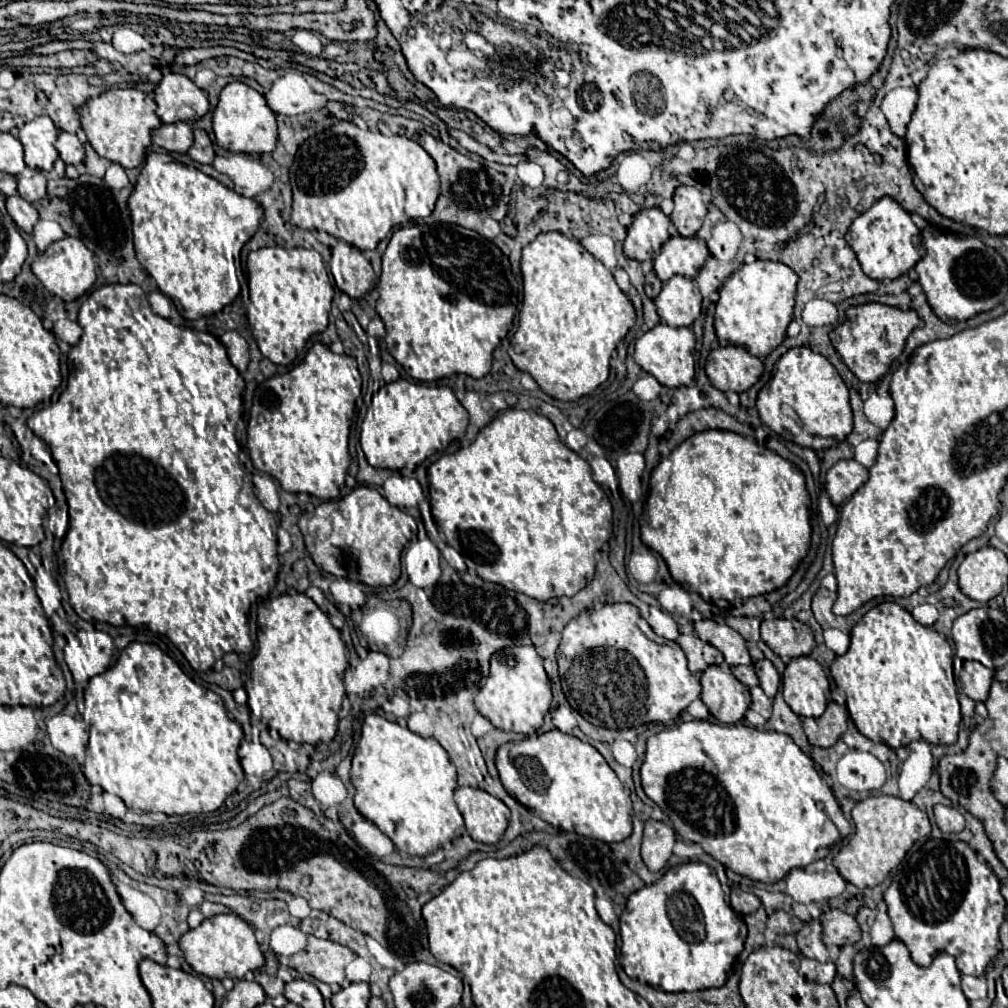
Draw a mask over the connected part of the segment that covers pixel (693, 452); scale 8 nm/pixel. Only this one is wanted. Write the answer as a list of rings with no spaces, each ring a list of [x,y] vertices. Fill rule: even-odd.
[[[712,430],[710,434],[700,432],[684,440],[678,448],[670,452],[668,458],[664,458],[654,470],[649,483],[649,493],[645,502],[644,512],[641,517],[641,539],[648,548],[656,550],[668,564],[670,574],[676,582],[682,584],[684,590],[698,592],[700,596],[710,602],[718,599],[734,600],[734,598],[752,598],[760,594],[768,594],[788,582],[788,578],[796,572],[800,560],[806,556],[810,548],[810,496],[806,490],[804,474],[798,466],[792,462],[780,458],[776,452],[768,450],[766,446],[760,446],[744,436],[738,436],[736,432],[722,432],[722,430]]]

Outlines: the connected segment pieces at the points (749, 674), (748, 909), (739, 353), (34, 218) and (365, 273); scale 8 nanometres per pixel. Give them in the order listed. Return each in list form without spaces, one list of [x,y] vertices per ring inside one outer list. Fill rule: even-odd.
[[[750,664],[750,666],[730,666],[730,672],[732,672],[744,686],[748,686],[748,688],[758,686],[758,676],[756,676],[752,664]]]
[[[733,887],[730,893],[730,905],[738,914],[752,914],[760,908],[760,900],[749,891]]]
[[[718,346],[718,348],[714,348],[708,354],[708,360],[706,360],[706,368],[704,370],[706,370],[710,382],[718,390],[722,390],[722,392],[734,390],[734,392],[740,394],[740,392],[744,392],[744,390],[748,390],[748,388],[752,388],[756,384],[756,380],[760,378],[764,366],[762,366],[762,360],[760,358],[748,354],[746,348],[742,348],[742,346]]]
[[[12,196],[12,198],[6,198],[6,210],[8,210],[10,218],[18,224],[18,228],[32,234],[32,228],[38,222],[40,216],[38,216],[36,208],[30,202],[26,202],[20,196]]]
[[[342,240],[332,248],[328,266],[336,287],[350,298],[362,298],[374,287],[376,277],[370,262],[358,248]]]

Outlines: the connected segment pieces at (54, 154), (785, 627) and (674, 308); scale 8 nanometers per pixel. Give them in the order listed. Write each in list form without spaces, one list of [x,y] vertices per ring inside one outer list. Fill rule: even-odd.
[[[38,116],[20,128],[18,138],[24,146],[24,160],[28,168],[42,172],[52,170],[52,164],[58,158],[58,150],[54,146],[58,134],[58,128],[48,116]]]
[[[774,618],[774,620],[762,620],[760,626],[762,640],[782,658],[792,660],[798,656],[806,656],[816,646],[812,630],[806,624],[790,622],[786,618]]]
[[[672,276],[662,284],[662,292],[654,300],[658,316],[672,328],[686,326],[700,316],[702,296],[696,286],[696,280],[686,276]]]

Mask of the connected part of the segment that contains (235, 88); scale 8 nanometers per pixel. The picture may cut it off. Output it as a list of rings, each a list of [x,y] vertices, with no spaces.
[[[230,82],[218,96],[218,106],[212,114],[212,130],[216,136],[216,144],[230,152],[244,154],[264,154],[272,152],[278,142],[276,116],[266,108],[266,100],[254,88],[242,82]]]

